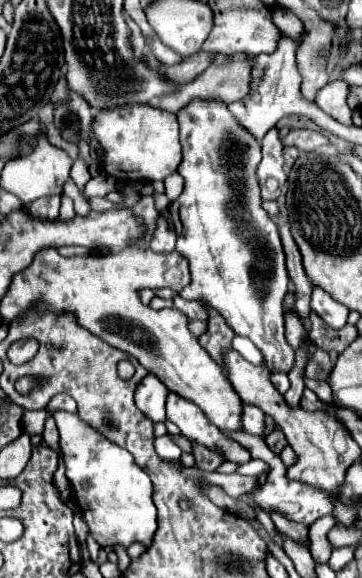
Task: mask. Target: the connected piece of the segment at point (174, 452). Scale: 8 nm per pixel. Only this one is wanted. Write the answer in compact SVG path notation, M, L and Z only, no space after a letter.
M167 435L155 439L155 451L165 461L177 461L181 457L181 449L175 443L171 443L171 439Z

